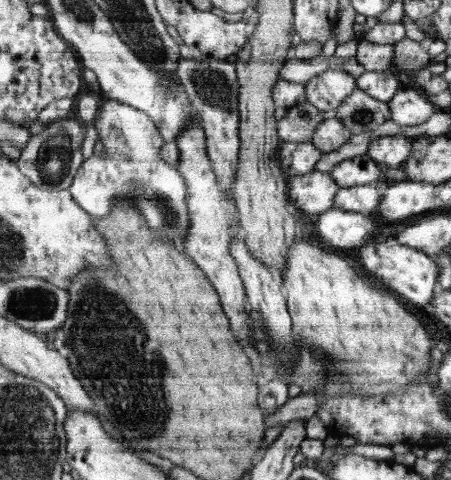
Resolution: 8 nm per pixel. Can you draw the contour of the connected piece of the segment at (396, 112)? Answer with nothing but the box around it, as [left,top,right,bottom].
[387,88,434,127]

